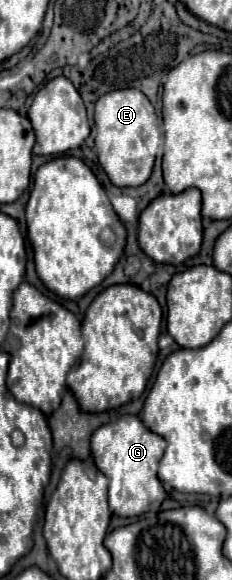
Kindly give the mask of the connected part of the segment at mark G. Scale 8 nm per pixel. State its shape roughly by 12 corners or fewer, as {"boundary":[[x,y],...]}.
{"boundary":[[137,415],[91,435],[109,479],[109,509],[137,517],[165,499],[157,465],[165,441]]}

